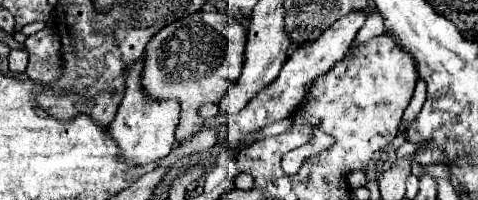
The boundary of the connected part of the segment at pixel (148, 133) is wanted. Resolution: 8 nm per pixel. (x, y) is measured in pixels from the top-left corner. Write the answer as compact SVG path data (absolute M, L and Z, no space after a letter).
M144 57L134 61L126 69L126 91L124 99L118 107L118 113L112 121L110 135L120 147L120 155L128 163L146 165L156 159L166 157L174 147L174 131L180 121L180 103L176 99L152 99L148 93L144 93L142 87L142 73L144 73Z

